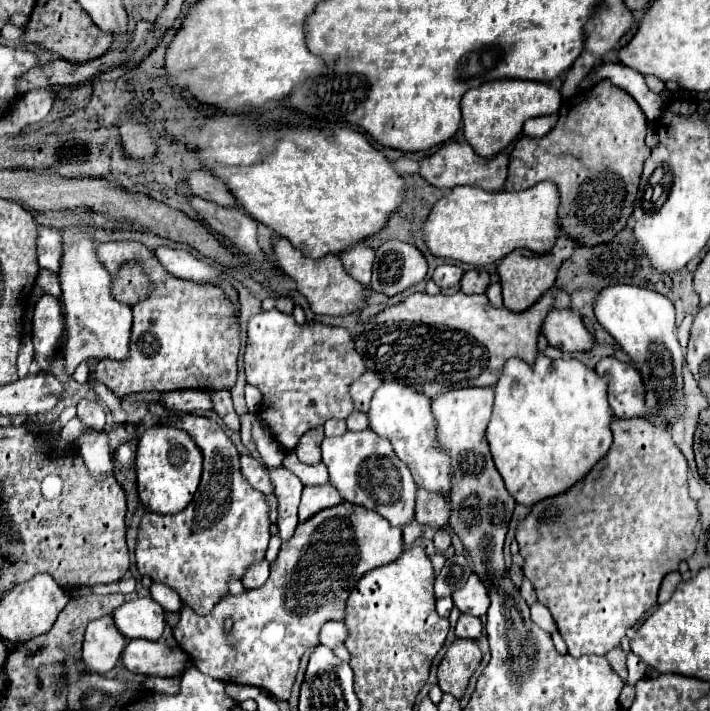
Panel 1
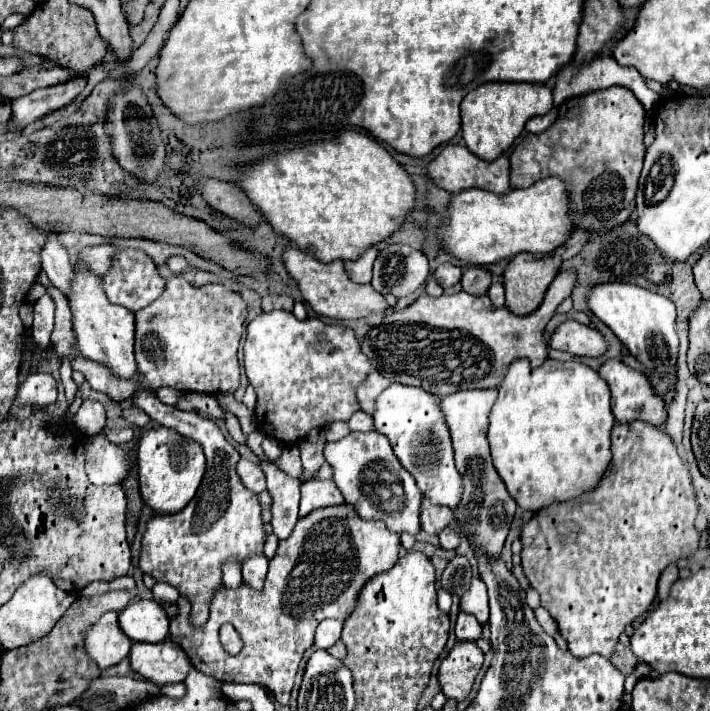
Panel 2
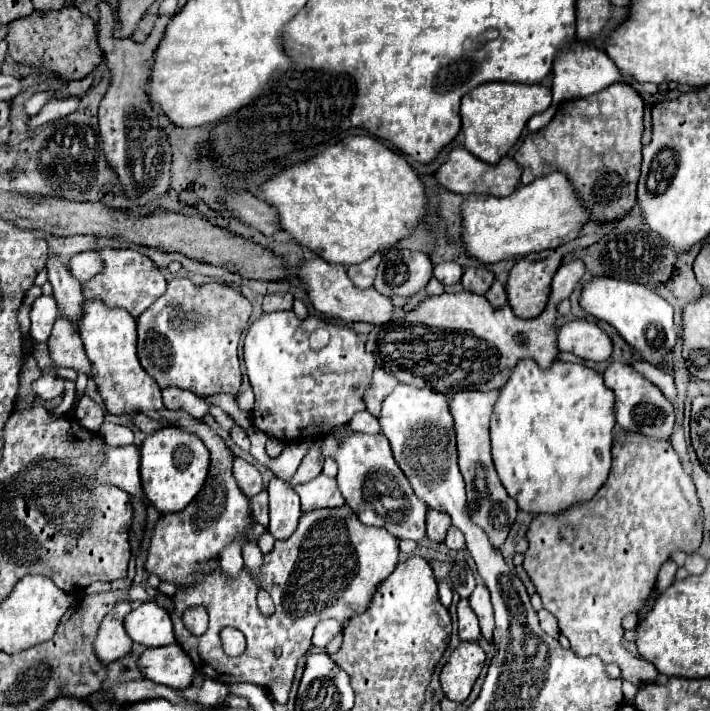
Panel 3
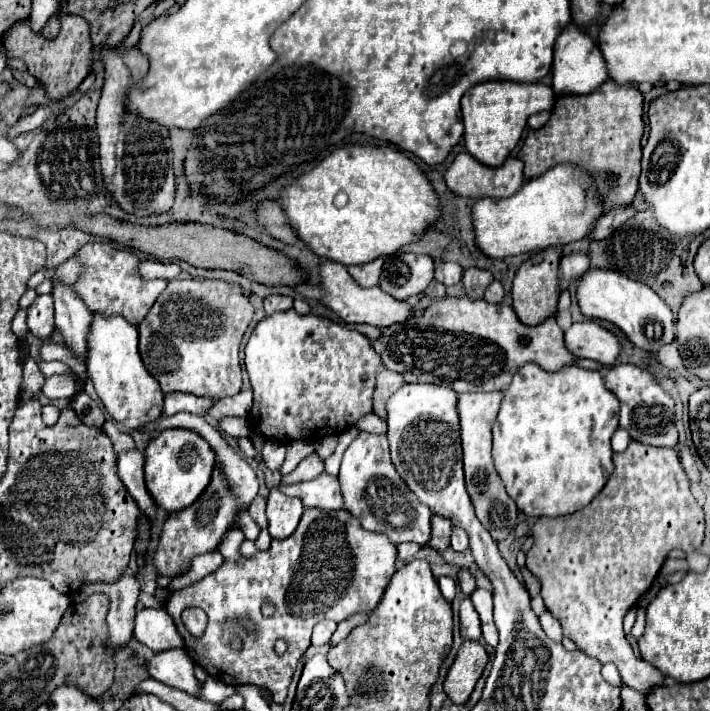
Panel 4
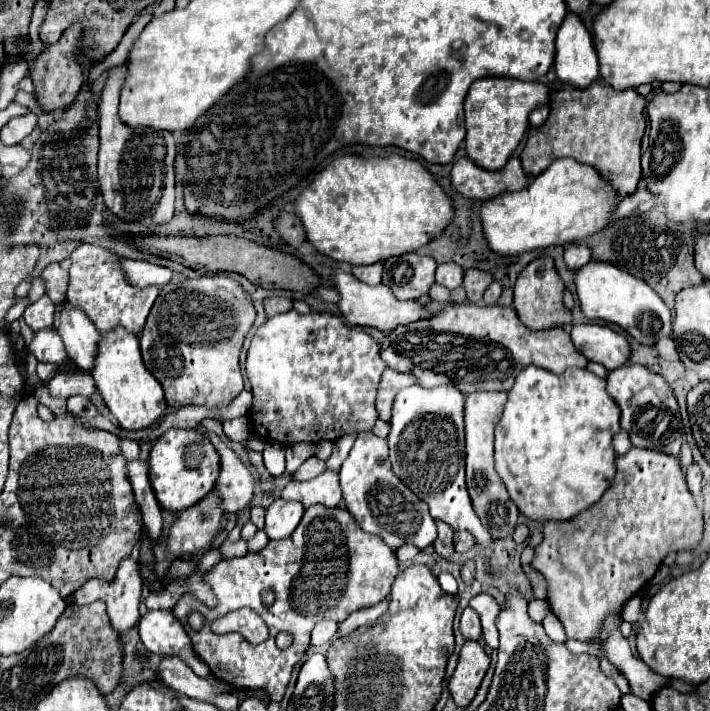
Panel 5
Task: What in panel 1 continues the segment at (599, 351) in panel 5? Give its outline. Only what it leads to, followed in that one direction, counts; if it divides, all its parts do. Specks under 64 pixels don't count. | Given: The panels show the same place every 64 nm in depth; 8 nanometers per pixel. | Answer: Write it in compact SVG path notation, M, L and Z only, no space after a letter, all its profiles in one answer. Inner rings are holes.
M552 308L542 322L542 334L550 346L564 352L588 350L594 344L594 338L582 324L582 318L576 316L570 308Z

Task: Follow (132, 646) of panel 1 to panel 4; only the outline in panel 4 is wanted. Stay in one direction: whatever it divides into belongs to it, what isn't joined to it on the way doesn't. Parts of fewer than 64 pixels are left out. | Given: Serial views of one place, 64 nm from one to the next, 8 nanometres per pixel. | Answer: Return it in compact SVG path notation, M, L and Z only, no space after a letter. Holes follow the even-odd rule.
M172 648L164 652L156 652L146 666L148 674L156 678L158 682L184 690L188 694L200 692L200 682L196 680L190 664L190 656L184 652L184 648Z

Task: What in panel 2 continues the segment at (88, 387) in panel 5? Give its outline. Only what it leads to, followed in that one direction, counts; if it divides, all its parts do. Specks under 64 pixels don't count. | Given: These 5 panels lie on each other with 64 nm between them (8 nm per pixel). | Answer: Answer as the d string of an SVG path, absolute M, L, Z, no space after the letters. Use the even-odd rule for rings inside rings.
M34 372L28 374L28 378L18 386L14 402L20 406L32 406L36 410L42 410L56 402L56 380L50 374Z

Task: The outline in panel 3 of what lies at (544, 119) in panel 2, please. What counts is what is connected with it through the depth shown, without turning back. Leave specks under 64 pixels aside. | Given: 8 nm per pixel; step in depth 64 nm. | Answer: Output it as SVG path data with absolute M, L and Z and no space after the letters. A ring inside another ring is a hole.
M550 106L546 112L542 112L542 114L536 114L536 116L532 116L530 120L528 120L528 128L532 130L532 132L538 132L540 128L544 128L550 120L552 120L552 116L554 116L554 112L556 112L556 108L554 106Z

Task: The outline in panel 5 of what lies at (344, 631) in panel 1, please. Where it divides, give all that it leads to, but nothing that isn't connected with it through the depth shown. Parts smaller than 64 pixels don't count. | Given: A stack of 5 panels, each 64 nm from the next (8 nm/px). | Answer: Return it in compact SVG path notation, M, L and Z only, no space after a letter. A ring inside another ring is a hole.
M332 620L318 622L314 626L314 630L312 630L312 646L322 646L322 644L330 642L334 638L334 634L336 634L336 628L338 628L338 624L332 622Z

